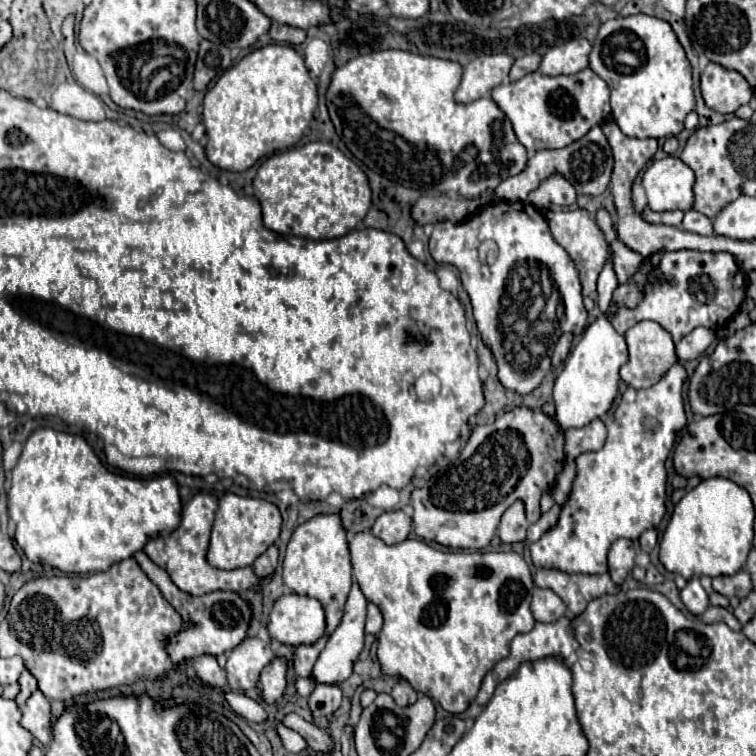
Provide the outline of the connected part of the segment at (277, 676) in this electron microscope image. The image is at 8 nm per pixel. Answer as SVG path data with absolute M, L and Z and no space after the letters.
M279 658L271 660L269 666L263 668L261 680L259 680L261 682L261 700L263 702L275 704L283 696L283 690L287 686L285 672L287 672L287 664Z

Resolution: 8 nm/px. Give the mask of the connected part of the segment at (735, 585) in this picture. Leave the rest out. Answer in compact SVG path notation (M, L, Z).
M741 570L735 576L719 576L719 578L713 578L713 588L719 594L727 596L727 598L737 596L739 600L743 600L753 590L753 584L751 584L749 572Z

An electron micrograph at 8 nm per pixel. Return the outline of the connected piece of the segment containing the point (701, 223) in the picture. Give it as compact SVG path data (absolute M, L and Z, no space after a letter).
M687 210L685 212L685 218L683 218L683 224L681 228L689 230L689 232L697 232L697 234L705 234L705 236L711 236L713 234L713 226L711 226L711 220L703 214L699 214L697 210Z

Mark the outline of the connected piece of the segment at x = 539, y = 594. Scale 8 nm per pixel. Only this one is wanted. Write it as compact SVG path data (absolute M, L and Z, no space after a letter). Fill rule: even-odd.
M535 588L531 612L537 622L555 622L567 616L567 606L563 600L549 588Z

